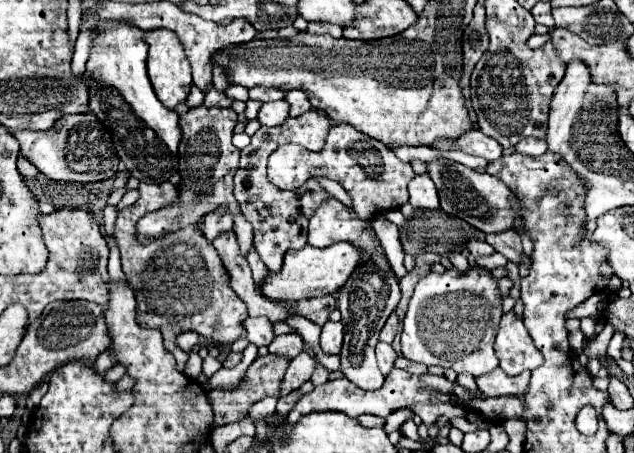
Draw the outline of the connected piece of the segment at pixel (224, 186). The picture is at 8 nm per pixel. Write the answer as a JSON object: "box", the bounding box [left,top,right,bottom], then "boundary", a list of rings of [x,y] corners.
{"box":[136,105,254,257],"boundary":[[[202,105],[196,109],[190,109],[180,117],[182,139],[178,145],[178,173],[180,173],[180,183],[176,185],[178,201],[154,213],[146,213],[136,223],[136,237],[140,243],[150,243],[186,225],[198,225],[206,213],[212,213],[218,207],[228,207],[234,219],[234,233],[238,239],[240,253],[244,257],[248,255],[248,251],[254,245],[254,231],[252,231],[252,225],[242,217],[240,205],[232,193],[232,177],[238,169],[238,157],[240,157],[240,151],[232,145],[232,131],[236,123],[238,123],[238,115],[230,107],[206,109]]]}

